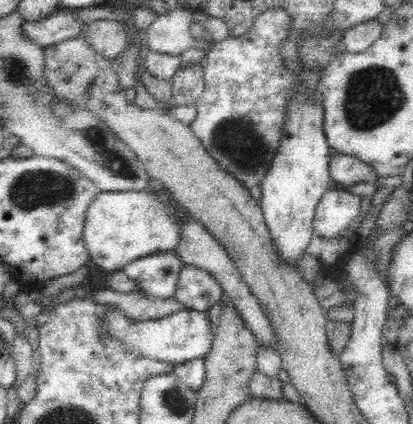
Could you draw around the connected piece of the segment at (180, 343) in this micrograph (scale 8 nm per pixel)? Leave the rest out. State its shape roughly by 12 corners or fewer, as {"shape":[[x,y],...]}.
{"shape":[[116,306],[105,331],[131,351],[178,365],[205,358],[216,329],[204,312],[157,320]]}

